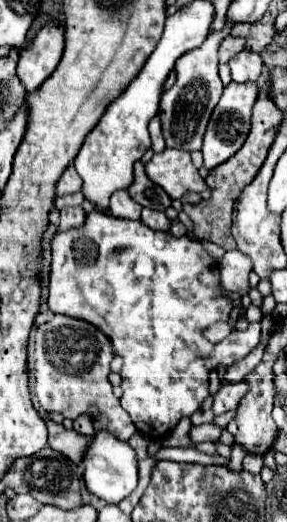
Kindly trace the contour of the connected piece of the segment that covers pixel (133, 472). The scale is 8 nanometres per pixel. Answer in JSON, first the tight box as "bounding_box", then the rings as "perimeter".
{"bounding_box":[84,431,138,503],"perimeter":[[[96,431],[84,453],[84,483],[86,489],[106,503],[120,503],[138,483],[138,457],[128,441],[116,439],[110,431]]]}

